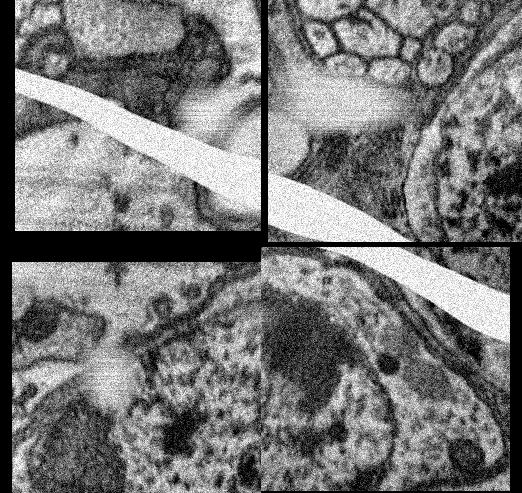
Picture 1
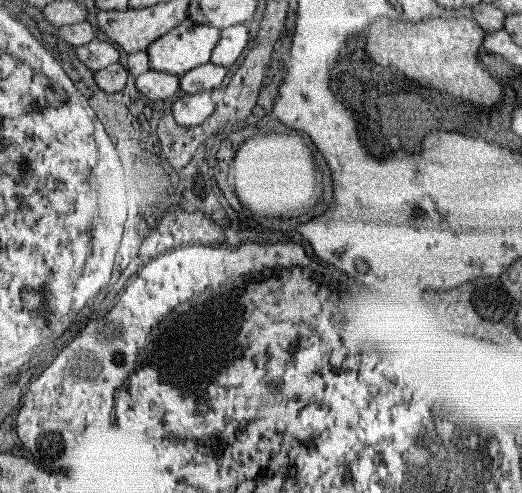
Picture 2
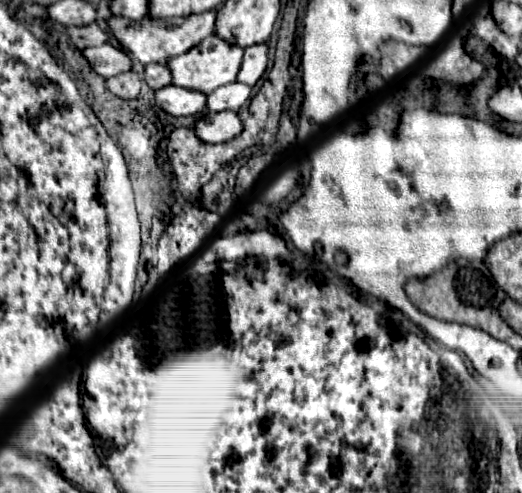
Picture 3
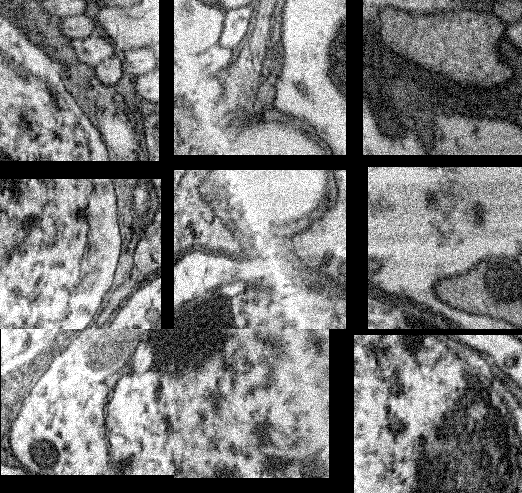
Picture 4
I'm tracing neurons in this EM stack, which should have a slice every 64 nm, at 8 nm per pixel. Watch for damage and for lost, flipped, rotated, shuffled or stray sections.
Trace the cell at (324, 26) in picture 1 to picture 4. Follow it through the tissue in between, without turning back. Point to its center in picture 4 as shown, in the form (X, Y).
(237, 22)

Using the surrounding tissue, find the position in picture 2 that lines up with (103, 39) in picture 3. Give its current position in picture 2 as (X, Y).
(98, 32)

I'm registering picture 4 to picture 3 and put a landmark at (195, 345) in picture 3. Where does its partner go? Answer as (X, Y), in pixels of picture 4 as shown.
(190, 353)

